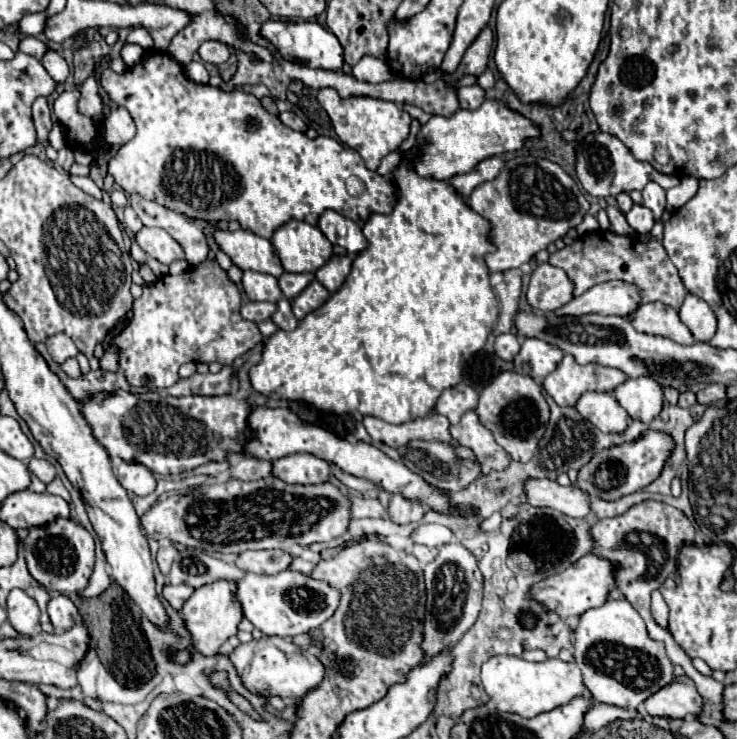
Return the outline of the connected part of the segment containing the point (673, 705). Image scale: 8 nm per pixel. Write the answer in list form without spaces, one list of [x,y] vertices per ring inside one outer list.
[[[680,676],[650,696],[644,708],[650,716],[684,718],[686,714],[698,714],[702,710],[702,696],[688,676]]]

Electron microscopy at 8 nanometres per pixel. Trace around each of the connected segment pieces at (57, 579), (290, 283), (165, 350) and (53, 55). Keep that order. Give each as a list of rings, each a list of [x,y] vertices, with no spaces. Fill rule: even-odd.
[[[58,518],[42,528],[40,526],[30,528],[24,546],[30,574],[48,590],[70,594],[70,592],[82,592],[88,586],[90,574],[94,570],[94,538],[72,518],[68,520]],[[46,552],[48,552],[48,566],[46,566]]]
[[[284,272],[278,278],[280,288],[288,300],[296,298],[312,280],[314,280],[314,274],[290,274],[290,272]]]
[[[204,260],[196,268],[188,268],[178,276],[166,274],[158,278],[154,284],[142,286],[142,296],[134,300],[132,304],[132,320],[126,328],[118,332],[110,340],[114,348],[118,348],[118,366],[126,376],[126,382],[130,386],[146,386],[150,390],[156,388],[168,388],[178,382],[178,368],[188,362],[220,362],[220,364],[232,364],[236,358],[252,350],[254,346],[262,344],[264,338],[258,330],[256,322],[244,320],[240,316],[240,304],[242,296],[238,286],[228,278],[228,272],[222,270],[216,262]]]
[[[46,52],[42,58],[42,64],[56,82],[64,82],[68,78],[68,72],[70,72],[68,64],[64,62],[64,58],[58,52]]]

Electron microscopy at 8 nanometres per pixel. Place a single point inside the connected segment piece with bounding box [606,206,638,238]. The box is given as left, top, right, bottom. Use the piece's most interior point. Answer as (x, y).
(618, 224)

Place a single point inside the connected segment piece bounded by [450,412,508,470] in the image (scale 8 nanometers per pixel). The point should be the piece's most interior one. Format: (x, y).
(469, 432)

